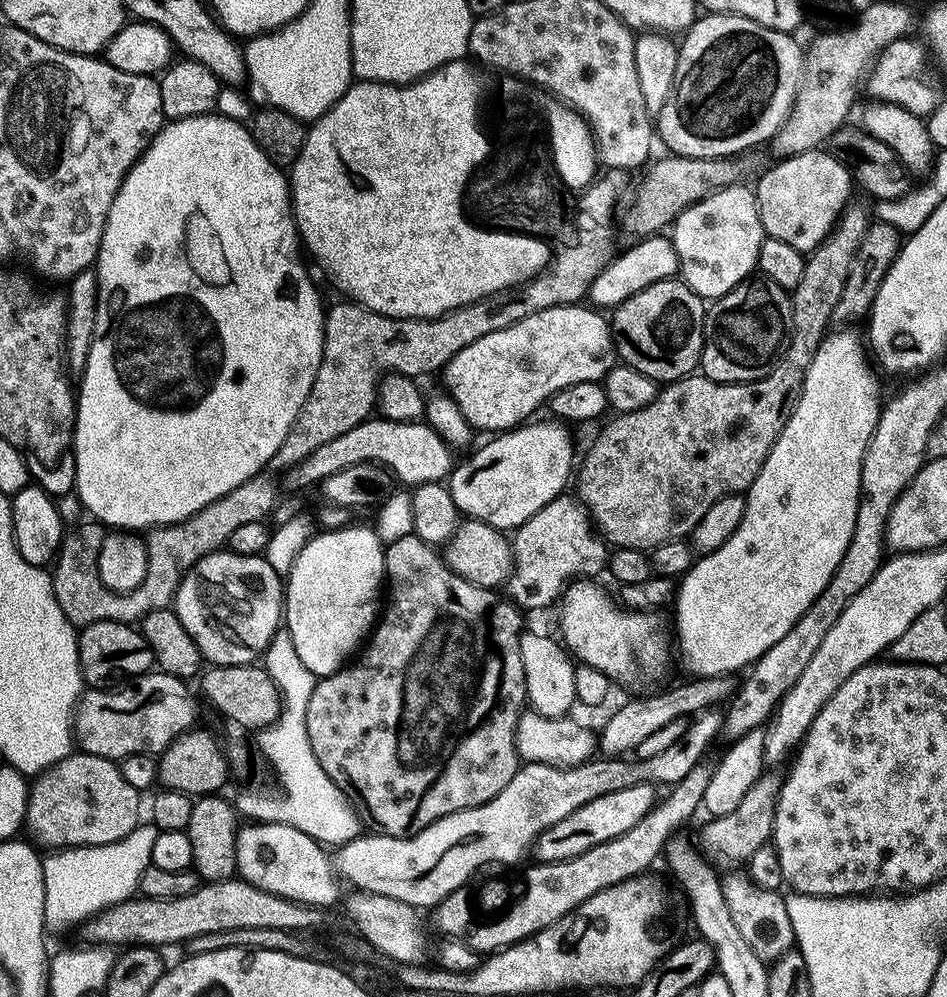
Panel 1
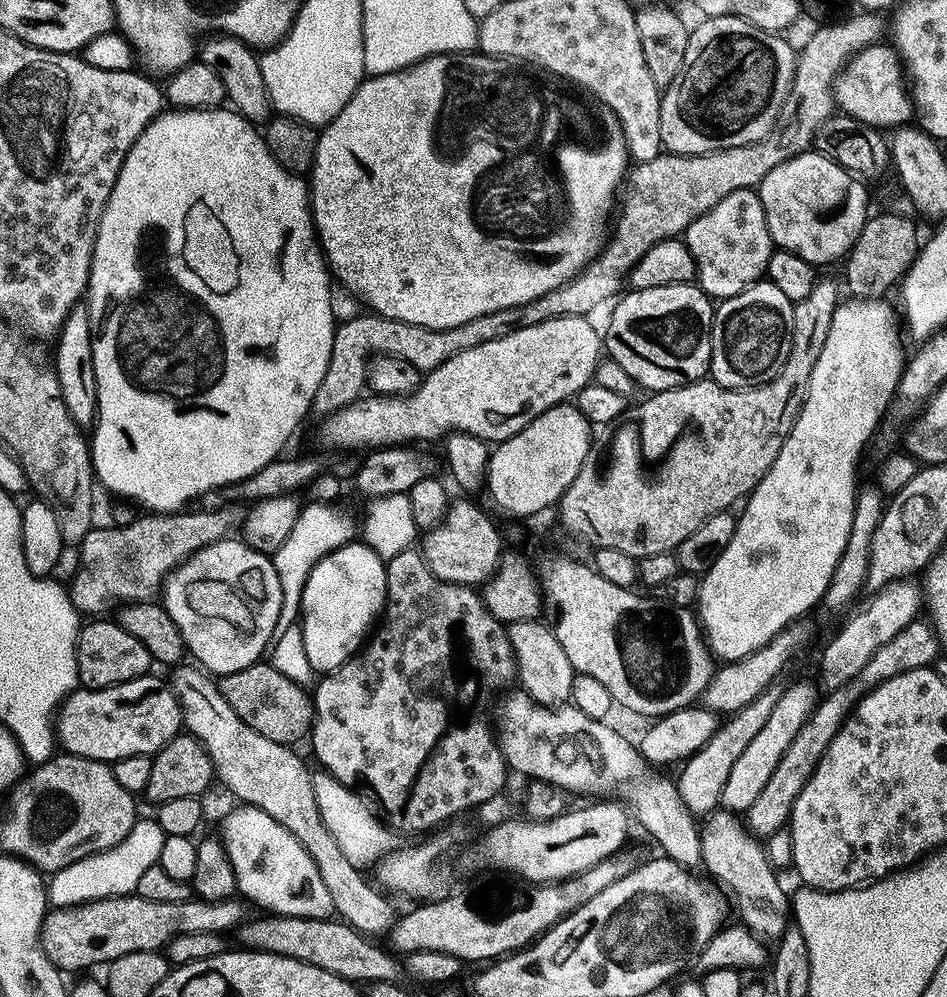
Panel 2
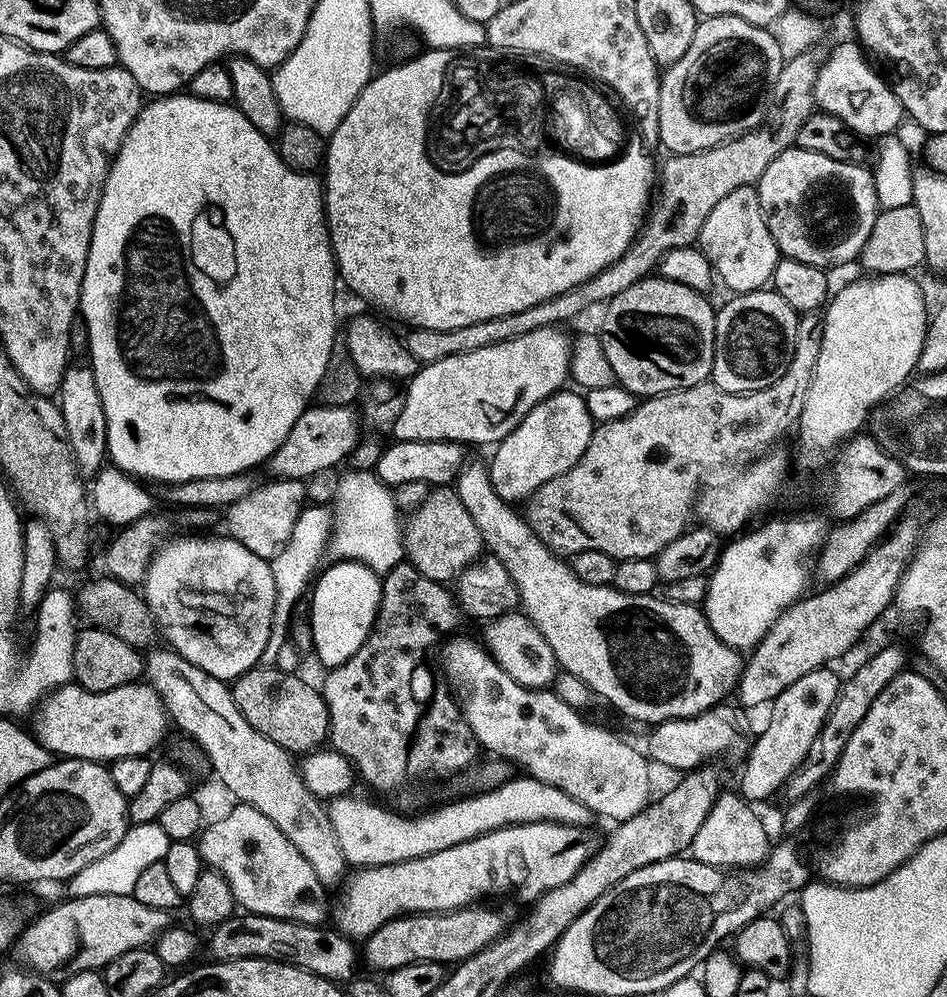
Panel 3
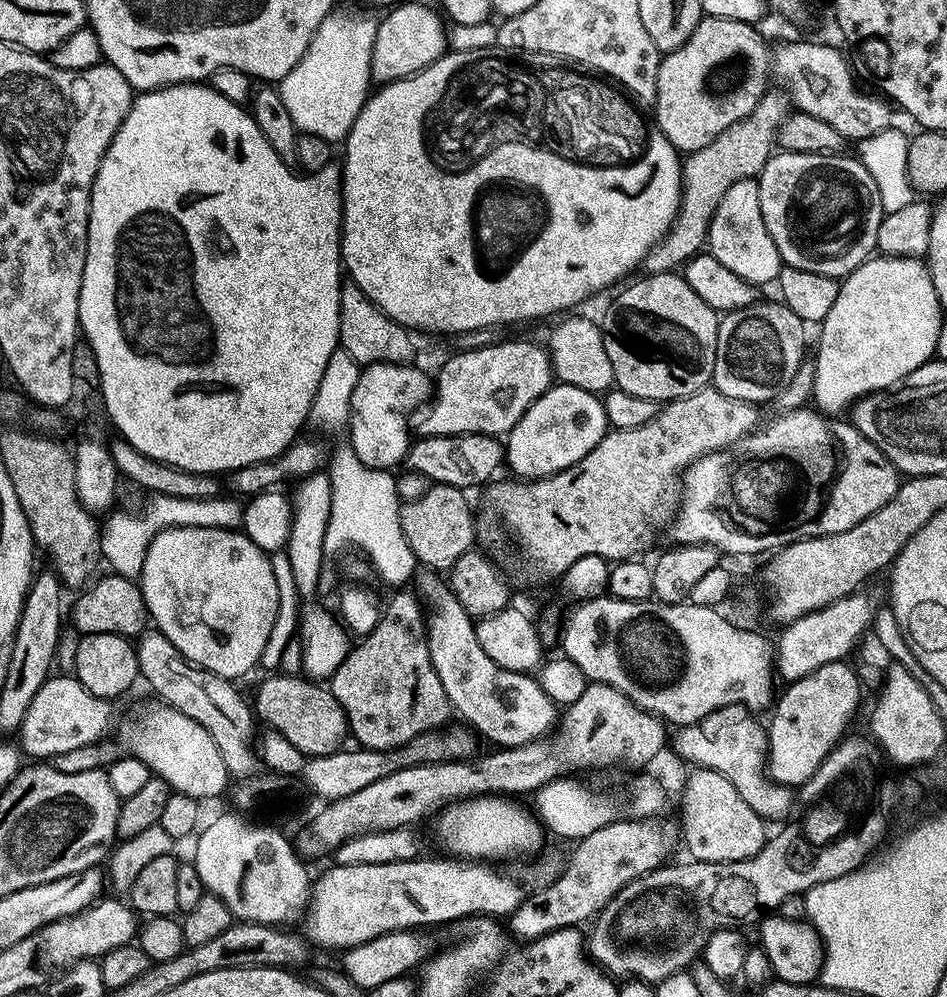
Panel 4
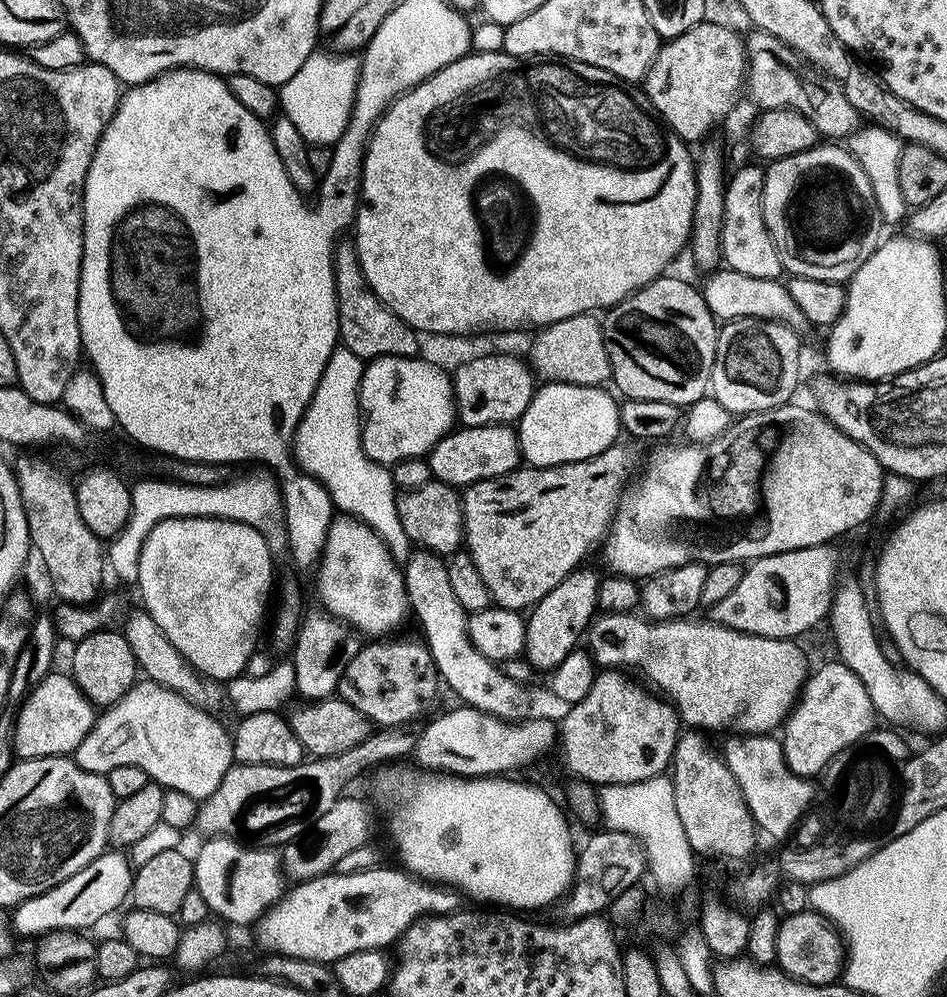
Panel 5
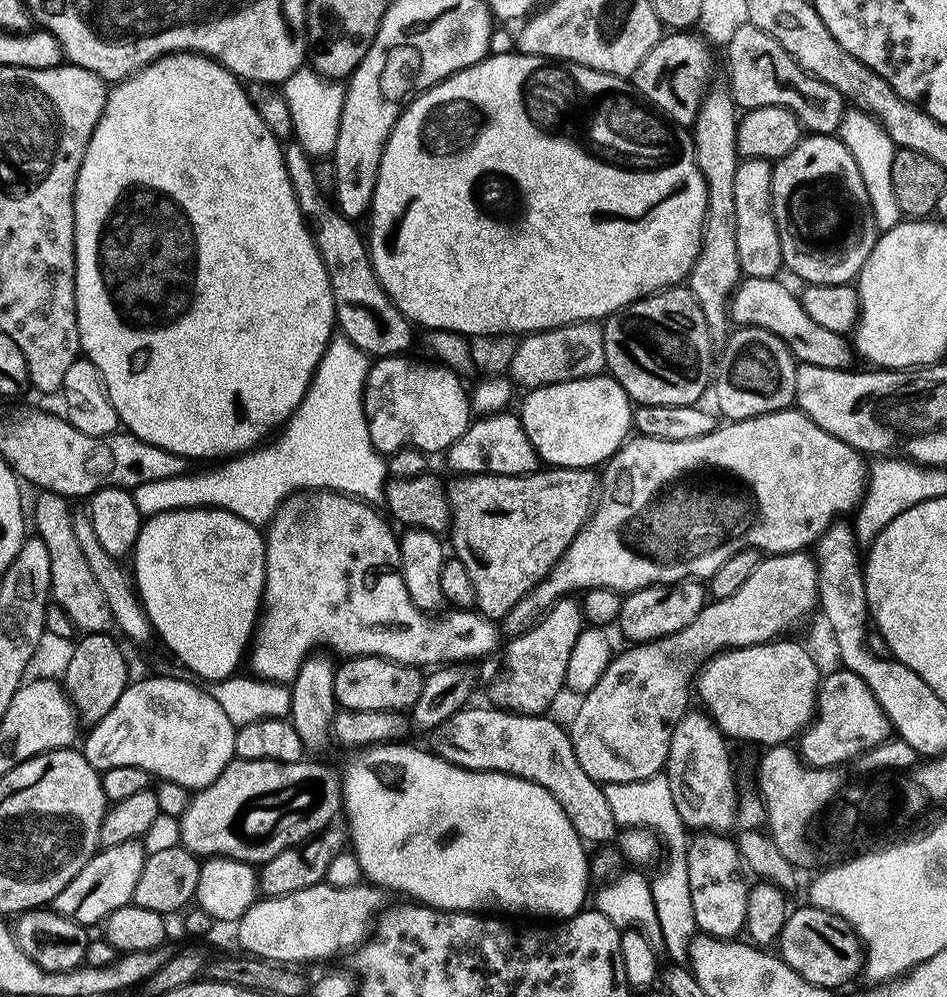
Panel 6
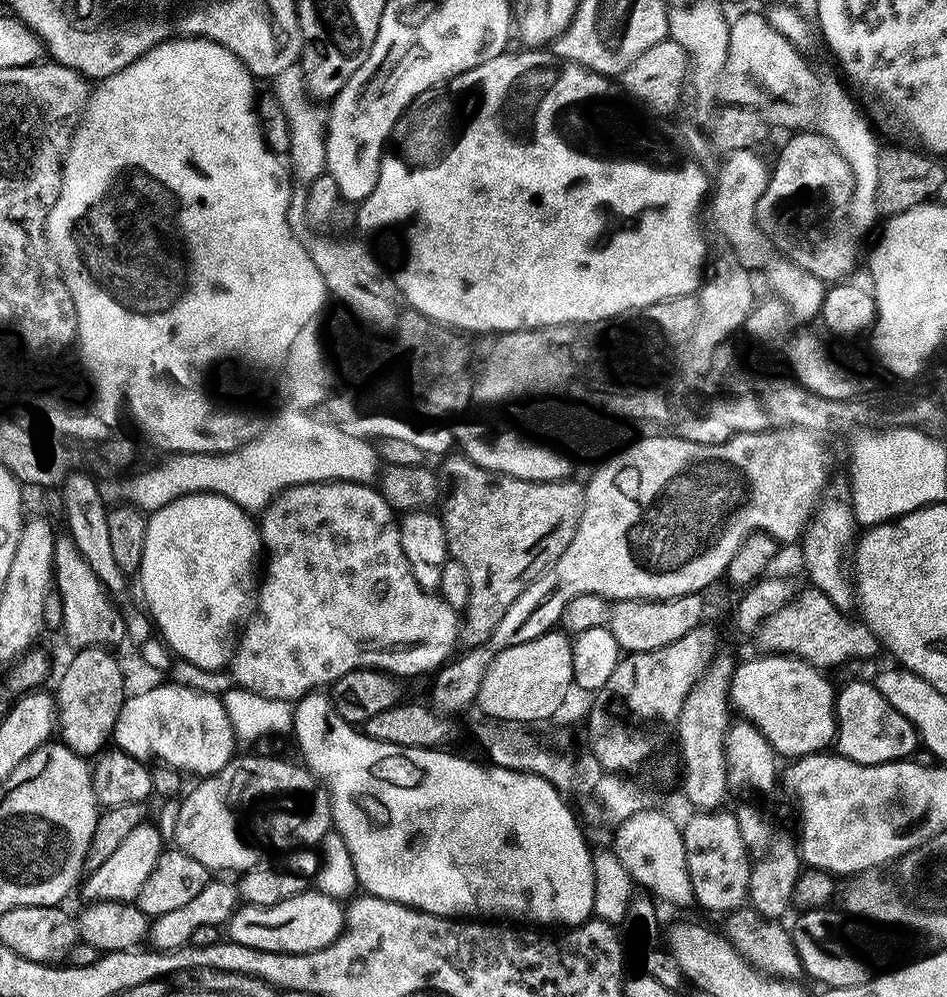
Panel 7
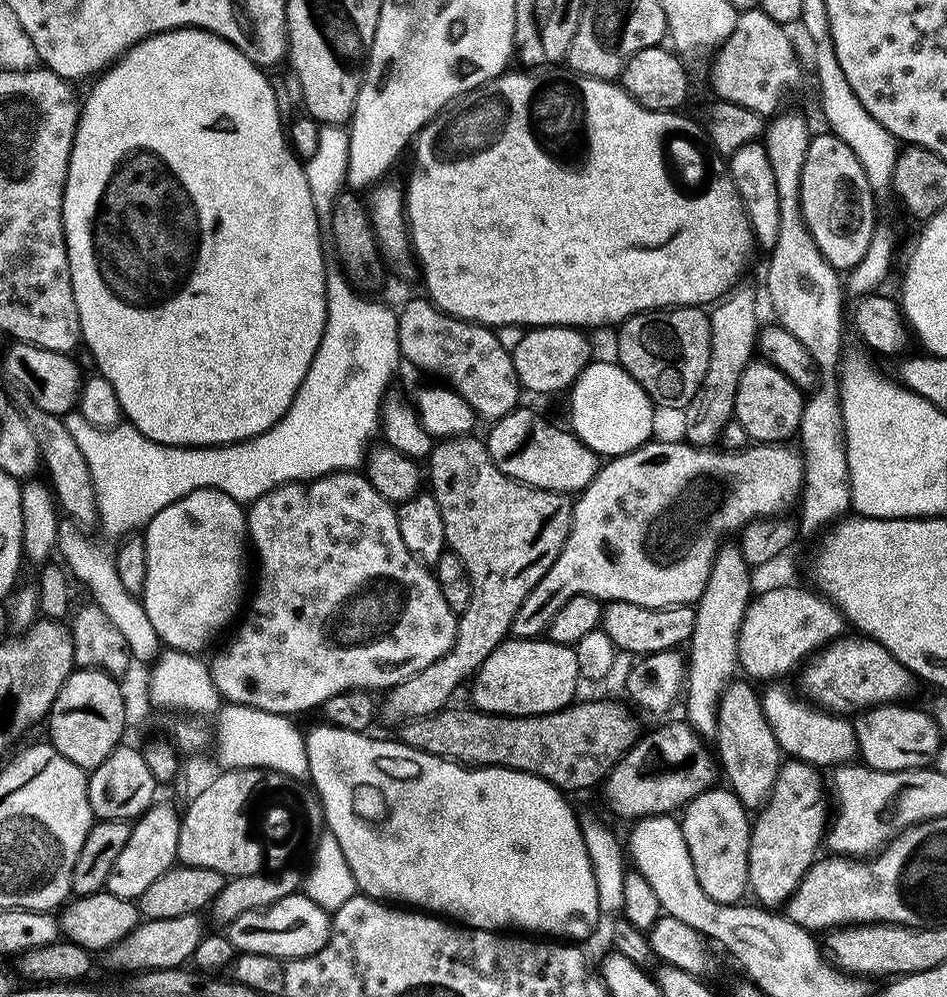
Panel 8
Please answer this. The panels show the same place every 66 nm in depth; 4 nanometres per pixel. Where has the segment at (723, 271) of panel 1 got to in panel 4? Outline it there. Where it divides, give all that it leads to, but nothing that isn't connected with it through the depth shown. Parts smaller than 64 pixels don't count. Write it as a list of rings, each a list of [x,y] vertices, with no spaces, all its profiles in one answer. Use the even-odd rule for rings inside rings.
[[[759,179],[734,182],[734,186],[722,194],[722,202],[718,202],[708,227],[706,248],[722,266],[726,266],[726,270],[734,270],[734,274],[747,284],[763,286],[779,277],[782,261],[774,238],[770,238],[770,230],[766,230],[766,222],[762,222]]]

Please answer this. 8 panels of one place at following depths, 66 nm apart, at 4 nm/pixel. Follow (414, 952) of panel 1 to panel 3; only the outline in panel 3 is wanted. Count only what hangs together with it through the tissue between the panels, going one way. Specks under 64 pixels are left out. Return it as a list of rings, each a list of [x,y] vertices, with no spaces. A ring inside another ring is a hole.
[[[163,647],[147,653],[144,676],[147,683],[158,690],[169,721],[175,727],[177,724],[199,745],[196,746],[202,751],[207,765],[212,766],[221,786],[233,792],[239,803],[249,804],[266,814],[266,818],[270,818],[270,822],[294,842],[298,854],[314,866],[318,882],[322,882],[325,889],[335,889],[346,876],[342,846],[325,805],[300,777],[293,753],[270,742],[270,738],[258,734],[258,730],[246,722],[242,710],[238,710],[234,702],[231,687],[225,681],[214,678],[214,674],[206,674],[206,670],[194,666],[194,662],[186,662],[186,658],[173,652],[171,647]]]

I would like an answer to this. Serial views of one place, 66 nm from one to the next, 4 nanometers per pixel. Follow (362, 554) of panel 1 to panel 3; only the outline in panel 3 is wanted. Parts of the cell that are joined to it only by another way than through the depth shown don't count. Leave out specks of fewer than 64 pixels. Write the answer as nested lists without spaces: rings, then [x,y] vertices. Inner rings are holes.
[[[341,560],[331,566],[333,568],[326,570],[324,568],[319,573],[310,592],[312,644],[316,647],[317,658],[325,664],[325,669],[328,670],[346,662],[360,649],[362,642],[366,642],[366,638],[376,626],[376,616],[380,612],[384,589],[378,573],[365,564],[359,564],[356,560]]]

